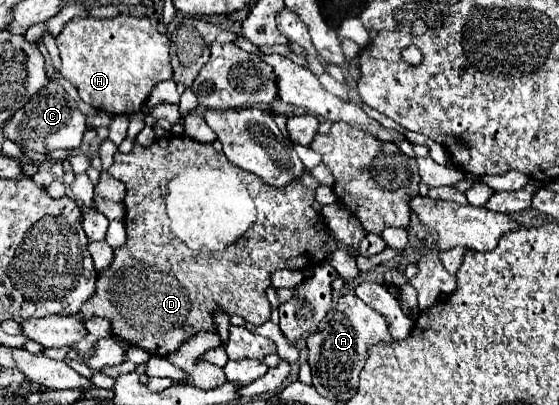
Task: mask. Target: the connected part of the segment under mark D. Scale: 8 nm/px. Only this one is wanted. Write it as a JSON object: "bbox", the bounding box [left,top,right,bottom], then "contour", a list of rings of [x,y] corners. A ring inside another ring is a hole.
{"bbox":[82,135,340,357],"contour":[[[172,135],[154,141],[148,147],[136,145],[132,153],[116,153],[114,165],[108,169],[108,173],[122,181],[126,185],[126,231],[128,241],[114,249],[114,261],[112,267],[106,269],[106,273],[98,275],[96,293],[82,305],[82,317],[84,321],[92,315],[106,317],[112,323],[112,333],[120,339],[142,347],[144,351],[152,355],[166,357],[168,353],[176,351],[178,345],[184,341],[184,337],[190,337],[198,331],[212,331],[212,311],[214,307],[222,307],[228,315],[240,315],[252,325],[262,325],[270,319],[272,307],[268,307],[268,299],[264,295],[266,287],[270,285],[270,273],[286,267],[286,269],[302,269],[316,265],[324,261],[334,249],[340,249],[340,245],[334,241],[334,237],[328,233],[326,225],[322,223],[320,211],[316,211],[314,205],[314,191],[306,189],[300,181],[294,181],[294,185],[286,185],[282,189],[270,187],[270,185],[256,185],[256,201],[262,205],[256,223],[232,245],[228,245],[224,251],[218,253],[194,253],[188,249],[176,235],[170,233],[170,217],[166,213],[166,197],[168,197],[168,183],[172,177],[182,173],[188,167],[230,167],[232,163],[226,159],[224,153],[214,151],[212,145],[198,143],[186,135]]]}

